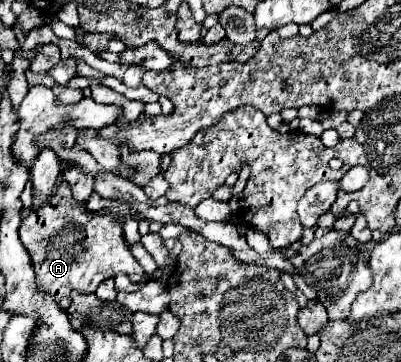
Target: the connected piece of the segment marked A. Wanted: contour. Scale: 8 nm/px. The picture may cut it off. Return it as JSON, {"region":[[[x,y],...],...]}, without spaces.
{"region":[[[60,183],[50,201],[22,221],[20,239],[34,263],[36,285],[52,295],[62,309],[68,309],[70,291],[74,289],[94,293],[104,279],[118,273],[126,273],[132,283],[138,283],[144,275],[144,269],[128,251],[122,223],[114,215],[86,211],[86,205],[72,197],[68,183]]]}

